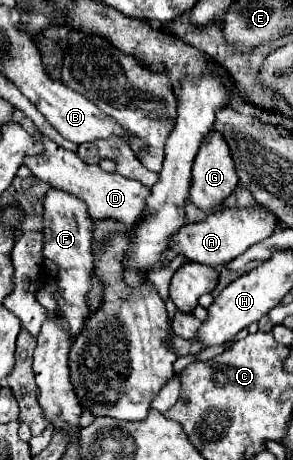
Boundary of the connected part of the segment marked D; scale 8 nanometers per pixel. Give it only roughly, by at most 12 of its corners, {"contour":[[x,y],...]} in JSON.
{"contour":[[43,137],[25,165],[87,203],[93,219],[133,229],[151,191]]}

